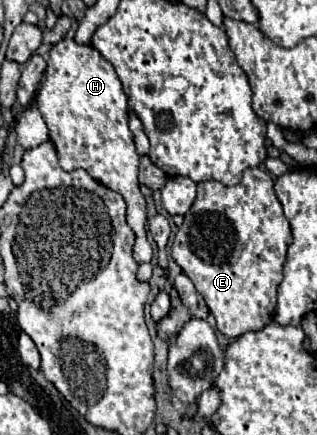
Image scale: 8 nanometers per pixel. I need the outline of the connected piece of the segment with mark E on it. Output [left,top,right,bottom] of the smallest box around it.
[170,166,290,340]

